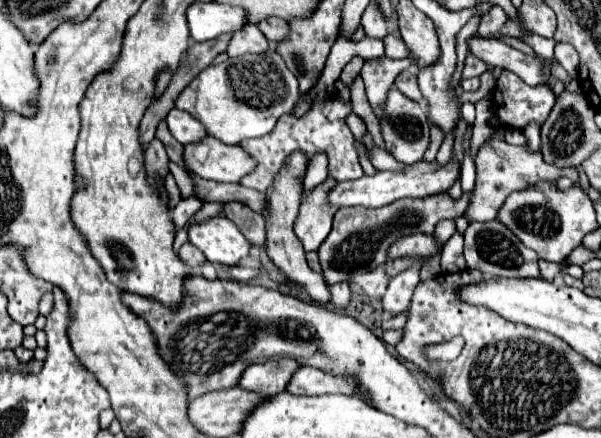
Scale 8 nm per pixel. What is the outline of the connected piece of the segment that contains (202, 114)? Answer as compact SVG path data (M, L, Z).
M267 50L265 54L229 58L223 64L201 70L177 96L175 106L199 120L209 136L225 144L239 144L245 138L257 138L271 132L281 114L293 112L297 100L297 78L285 68L285 62L275 50Z

